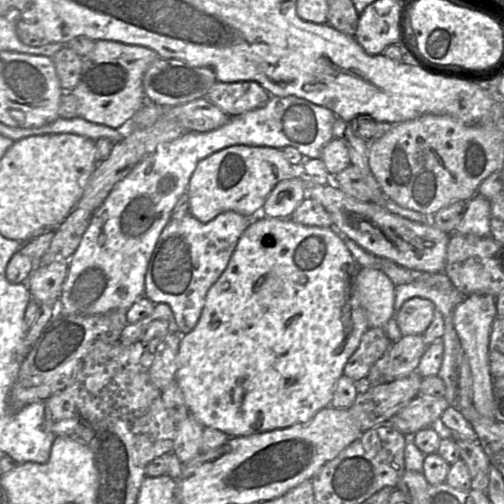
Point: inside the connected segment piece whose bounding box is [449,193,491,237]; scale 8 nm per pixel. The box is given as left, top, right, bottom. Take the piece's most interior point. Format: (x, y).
(476, 221)

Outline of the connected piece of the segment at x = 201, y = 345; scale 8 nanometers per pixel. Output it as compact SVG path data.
M265 217L252 221L238 240L226 269L208 290L196 326L180 339L175 380L190 414L203 427L220 430L228 437L245 437L306 423L318 411L331 406L335 386L343 376L347 361L359 347L363 334L370 329L366 313L353 295L353 282L359 269L343 236L335 228L304 226L294 222L291 217Z

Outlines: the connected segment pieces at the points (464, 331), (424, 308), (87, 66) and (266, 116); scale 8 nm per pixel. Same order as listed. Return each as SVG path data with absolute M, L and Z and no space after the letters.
M472 294L459 303L453 312L453 324L467 358L473 378L473 405L479 414L494 418L494 386L489 364L489 341L497 316L496 298L489 294Z
M411 298L406 301L397 316L397 324L403 336L423 335L431 324L435 306L425 298Z
M95 41L94 49L83 59L81 78L71 93L77 99L78 117L117 129L145 104L143 76L158 54L147 47L115 41Z
M270 95L268 102L264 106L248 111L240 116L231 117L226 124L215 130L204 133L186 131L186 133L183 134L181 137L171 142L159 144L154 152L145 156L125 178L123 178L115 185L115 187L112 189L108 197L104 200L102 205L95 212L93 212L92 219L82 236L80 244L71 259L69 260L68 273L62 286L62 293L57 304L56 314L95 315L107 313L115 309L128 310L138 299L144 297L145 275L147 272L149 260L151 258L157 240L165 226L171 220L172 210L174 209L177 201L185 192L187 192L190 178L194 170L196 169L197 164L201 160L217 151L234 145L272 147L281 150L287 146L291 146L297 149L305 159L318 159L321 158L324 146L334 138L333 125L337 118L338 117L331 110L309 102L306 99L296 96L277 97Z

